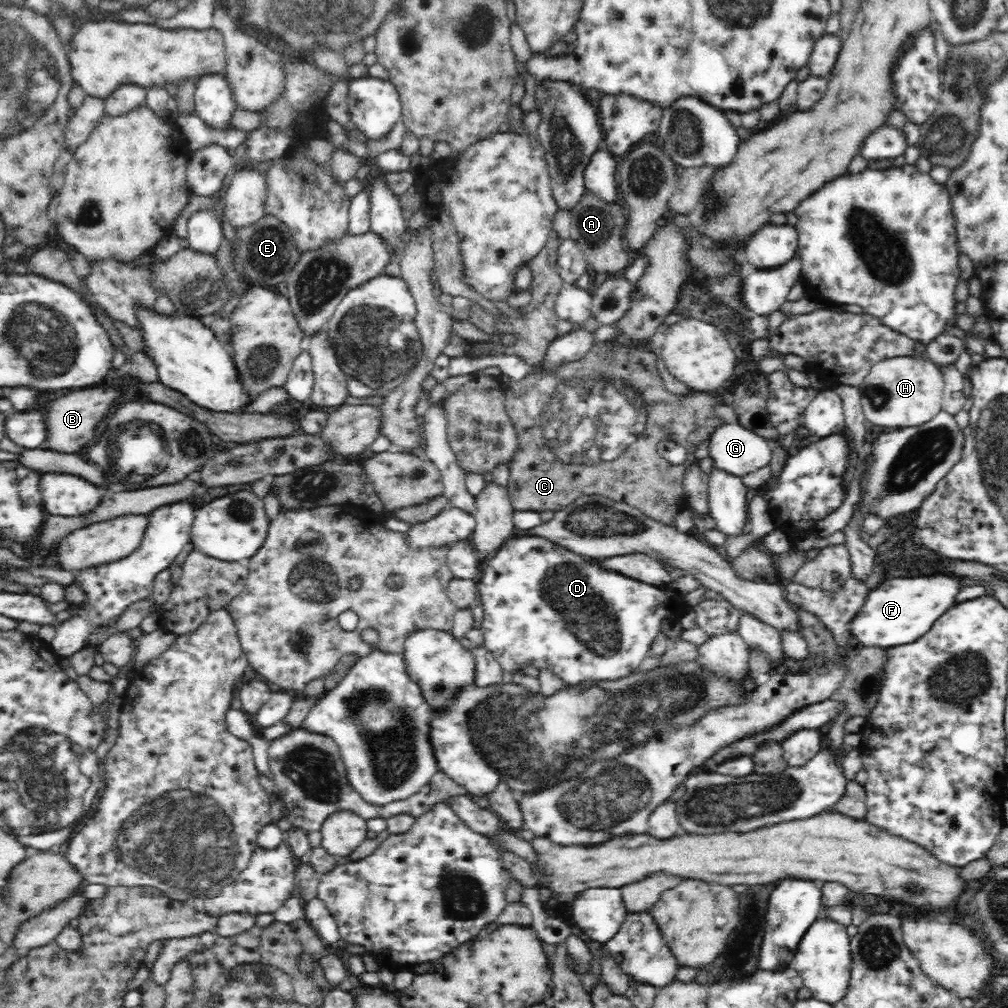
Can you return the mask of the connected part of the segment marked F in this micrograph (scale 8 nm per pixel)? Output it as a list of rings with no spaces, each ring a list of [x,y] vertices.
[[[896,575],[886,578],[870,590],[858,612],[846,623],[847,634],[858,642],[859,647],[886,649],[910,644],[924,636],[934,620],[952,606],[958,590],[960,584],[948,576],[910,578]]]

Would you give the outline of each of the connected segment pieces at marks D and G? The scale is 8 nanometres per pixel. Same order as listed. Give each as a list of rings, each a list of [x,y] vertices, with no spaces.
[[[513,536],[491,554],[480,569],[476,584],[484,608],[480,629],[486,649],[493,652],[506,672],[522,672],[527,666],[540,670],[548,668],[566,685],[581,680],[616,680],[626,676],[649,656],[652,642],[662,632],[662,626],[668,620],[679,621],[690,609],[684,596],[674,589],[647,584],[592,565],[587,558],[536,537]]]
[[[738,422],[723,423],[709,438],[708,457],[713,467],[738,478],[760,470],[769,464],[773,455],[766,438]]]

